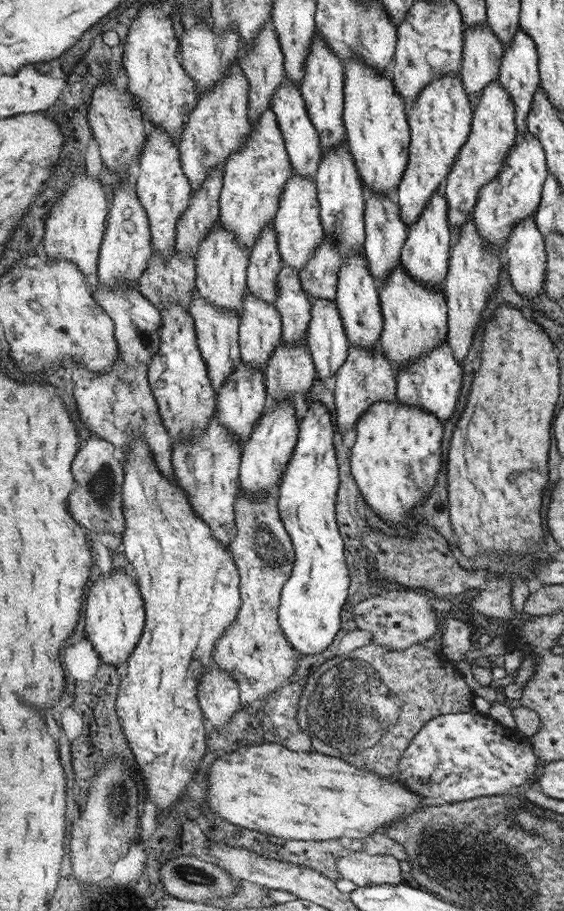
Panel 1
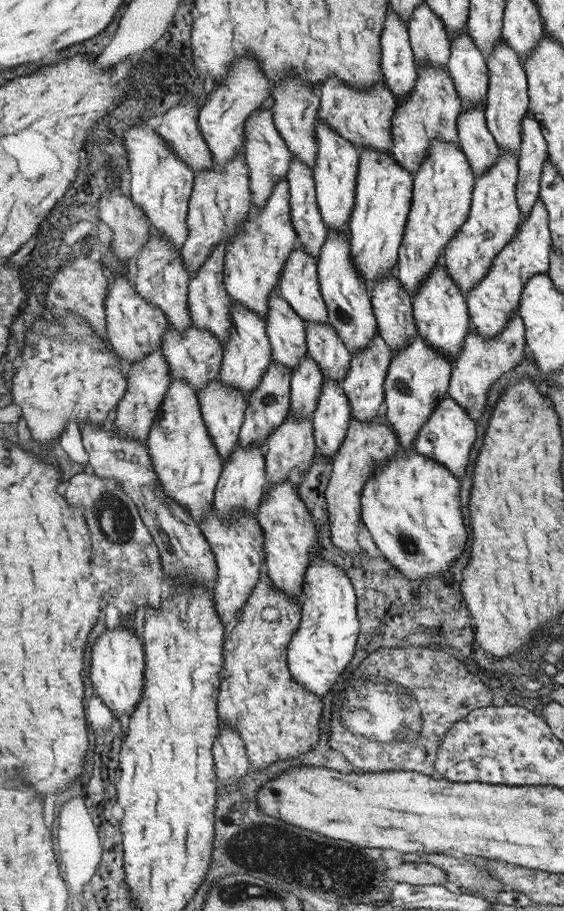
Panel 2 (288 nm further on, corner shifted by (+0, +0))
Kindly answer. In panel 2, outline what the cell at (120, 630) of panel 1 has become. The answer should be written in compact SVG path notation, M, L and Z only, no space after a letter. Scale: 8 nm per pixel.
M121 626L115 630L105 630L89 650L91 650L89 680L95 694L111 710L113 718L133 714L145 692L145 650L137 640L135 630L131 632Z

